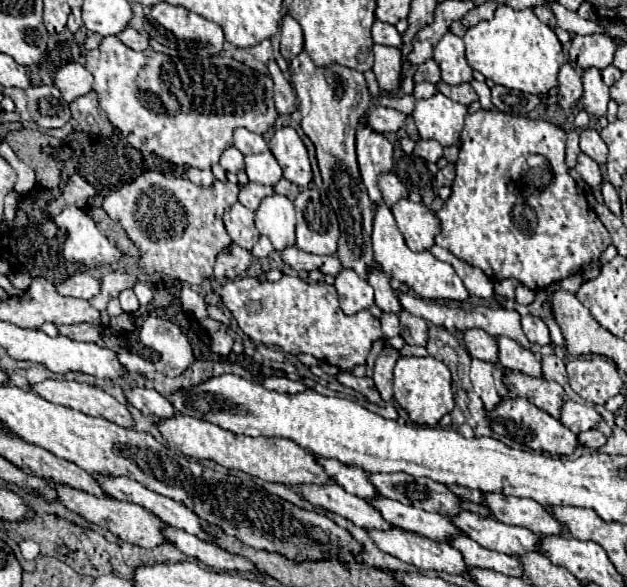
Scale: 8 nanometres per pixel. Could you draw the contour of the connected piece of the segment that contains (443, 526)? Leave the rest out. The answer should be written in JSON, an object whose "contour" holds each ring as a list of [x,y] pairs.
{"contour":[[[384,496],[372,498],[372,506],[376,506],[376,510],[380,510],[380,514],[384,514],[384,518],[388,518],[388,522],[392,522],[394,526],[422,534],[430,540],[444,542],[454,534],[462,534],[446,516],[436,512],[426,512],[414,506],[406,506],[402,502]]]}

